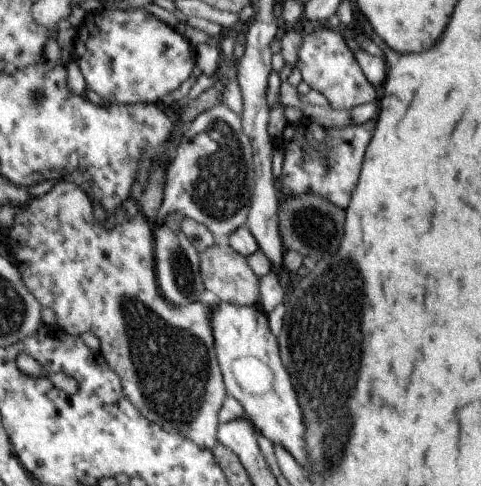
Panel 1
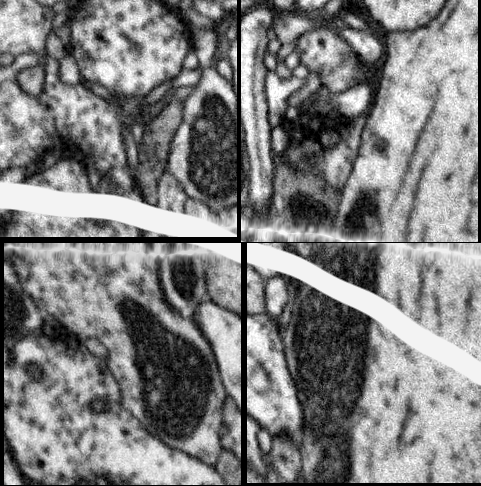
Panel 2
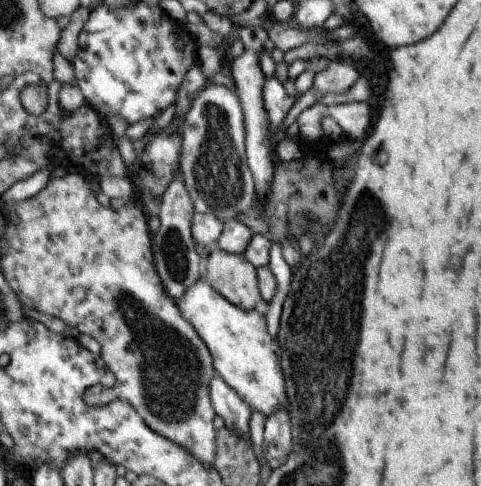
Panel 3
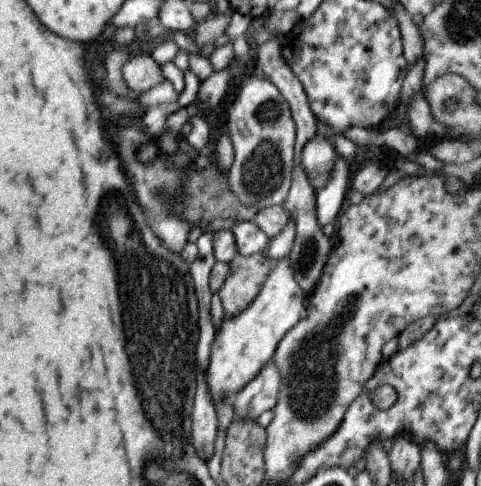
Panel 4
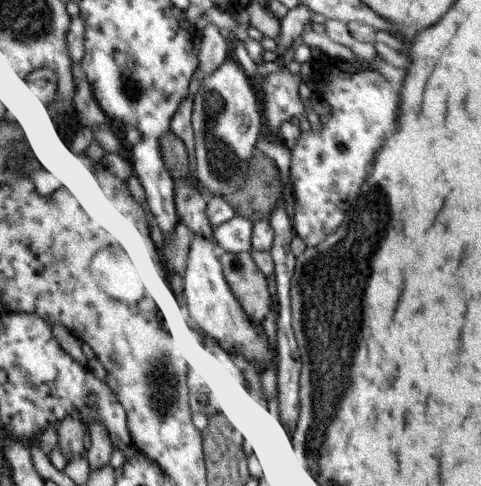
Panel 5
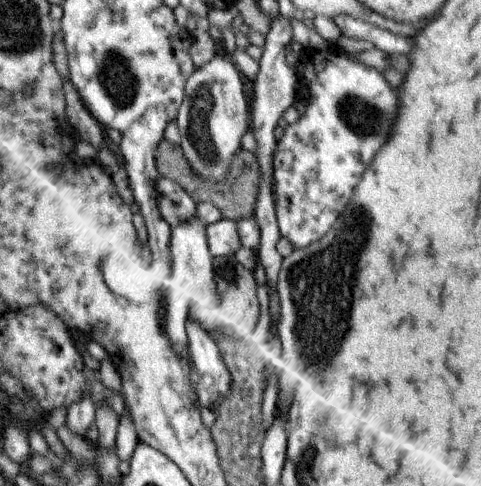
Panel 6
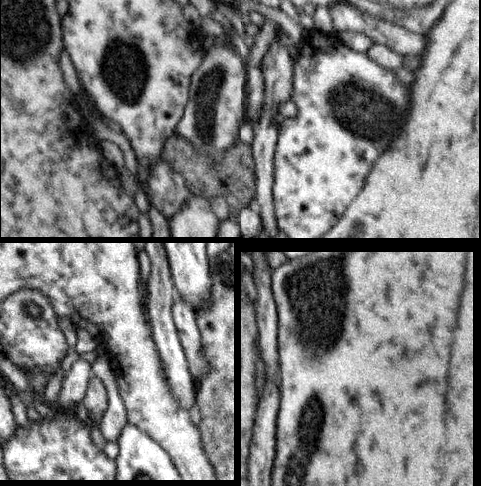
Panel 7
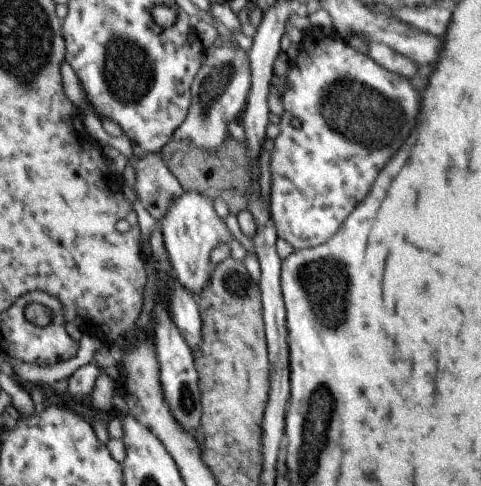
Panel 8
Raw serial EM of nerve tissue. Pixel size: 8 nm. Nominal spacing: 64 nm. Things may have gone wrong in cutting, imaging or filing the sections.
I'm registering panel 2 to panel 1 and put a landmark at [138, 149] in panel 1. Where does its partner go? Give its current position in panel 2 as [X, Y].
[134, 132]

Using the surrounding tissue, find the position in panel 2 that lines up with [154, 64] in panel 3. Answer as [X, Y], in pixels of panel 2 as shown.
[150, 48]

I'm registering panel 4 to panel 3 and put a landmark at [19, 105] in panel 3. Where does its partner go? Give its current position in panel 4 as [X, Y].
[461, 105]

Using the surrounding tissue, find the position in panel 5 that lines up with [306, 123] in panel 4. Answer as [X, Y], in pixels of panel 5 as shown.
[181, 117]

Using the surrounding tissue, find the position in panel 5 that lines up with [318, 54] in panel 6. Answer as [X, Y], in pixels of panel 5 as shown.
[324, 55]

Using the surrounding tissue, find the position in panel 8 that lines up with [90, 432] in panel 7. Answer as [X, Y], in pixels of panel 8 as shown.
[97, 439]

